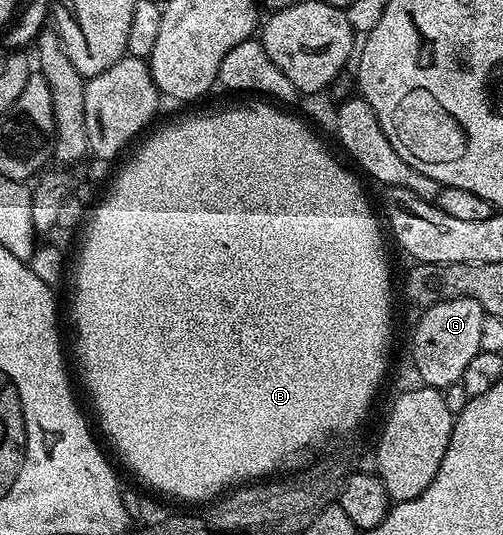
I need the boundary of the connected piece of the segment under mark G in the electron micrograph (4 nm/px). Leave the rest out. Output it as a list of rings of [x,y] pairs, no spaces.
[[[452,297],[449,301],[441,301],[437,305],[426,308],[423,315],[415,323],[415,332],[411,335],[411,359],[415,362],[415,371],[419,374],[418,382],[429,387],[447,388],[460,382],[462,373],[468,368],[469,361],[480,353],[481,325],[485,312],[477,301]]]

